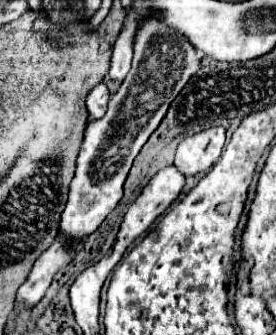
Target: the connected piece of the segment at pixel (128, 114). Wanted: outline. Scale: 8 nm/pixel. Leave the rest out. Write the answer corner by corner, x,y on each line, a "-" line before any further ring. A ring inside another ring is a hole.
154,18
146,20
140,26
134,42
134,60
128,76
120,84
118,92
112,94
108,102
108,112
102,118
88,122
86,126
84,142
78,154
76,174
70,184
66,208
62,212
62,238
86,238
116,208
122,198
122,186
134,158
138,156
150,134
158,128
172,100
198,72
198,68
200,56
196,56
196,50
186,38
182,38
182,34
166,28
-
170,36
178,42
178,46
172,46

